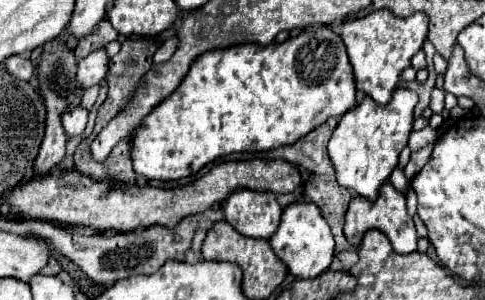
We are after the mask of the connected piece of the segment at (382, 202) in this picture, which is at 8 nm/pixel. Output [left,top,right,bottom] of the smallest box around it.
[345,184,417,254]

